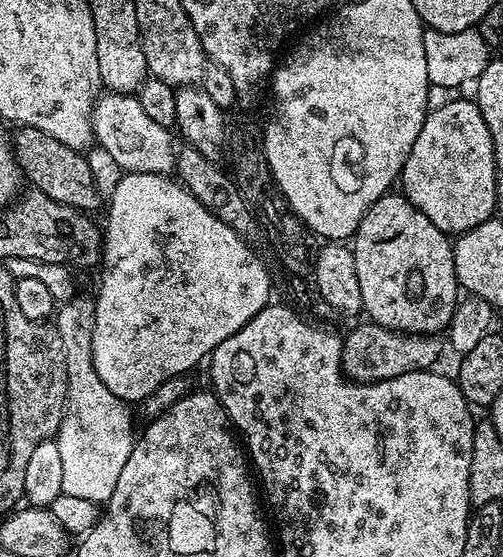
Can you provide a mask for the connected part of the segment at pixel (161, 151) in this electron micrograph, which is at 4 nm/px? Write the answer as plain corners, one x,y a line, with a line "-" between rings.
106,92
99,95
94,104
94,138
97,147
102,147
126,172
173,173
176,143
170,135
171,129
160,126
160,122
152,122
152,118
144,114
137,95

